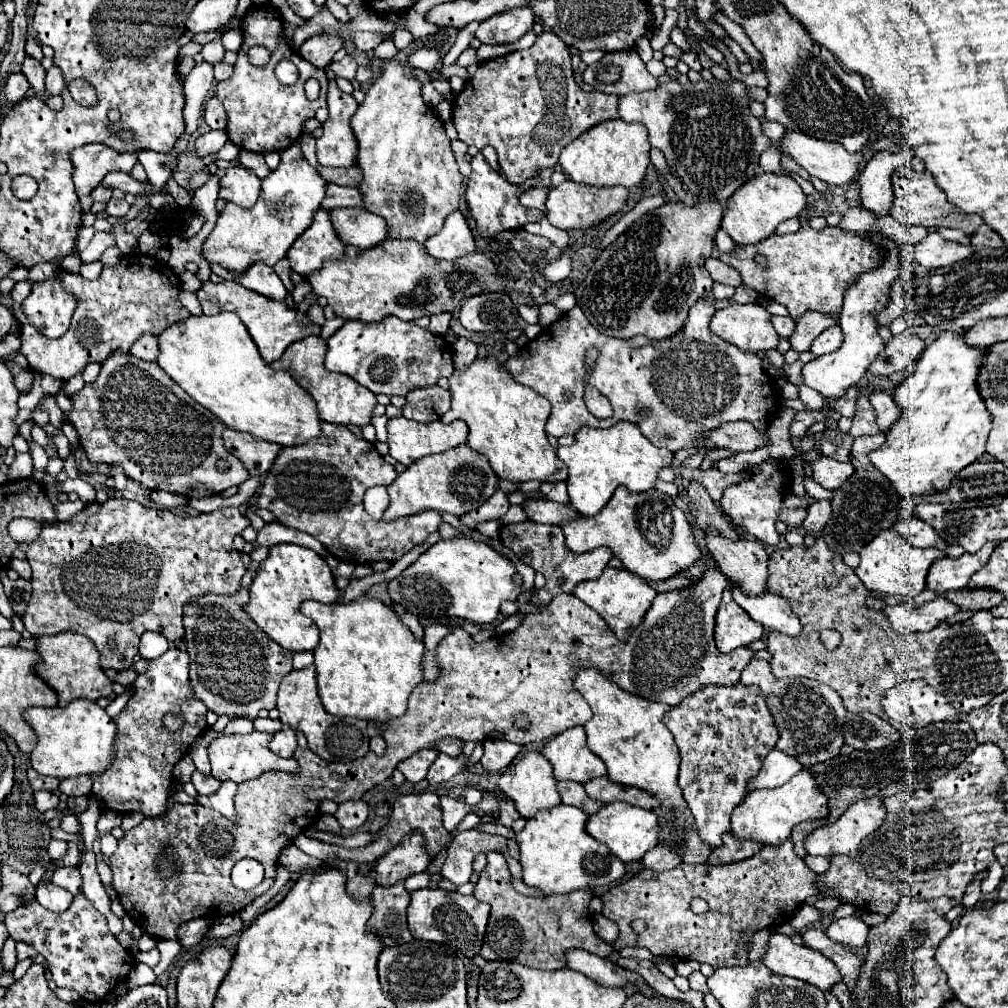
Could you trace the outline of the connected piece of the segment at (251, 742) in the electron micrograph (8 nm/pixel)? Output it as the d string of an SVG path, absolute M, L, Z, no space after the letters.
M248 733L248 735L220 735L216 737L210 747L208 747L208 755L210 755L210 763L212 763L212 775L220 781L234 781L234 783L242 783L248 779L256 779L260 777L264 771L272 771L272 769L280 769L280 771L290 771L294 773L298 769L296 759L282 759L276 753L270 751L268 743L272 741L270 733Z

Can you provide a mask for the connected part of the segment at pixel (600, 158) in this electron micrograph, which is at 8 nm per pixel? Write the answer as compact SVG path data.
M610 119L596 127L590 127L588 131L584 131L584 135L566 145L560 155L560 165L572 181L596 187L608 185L634 187L644 179L648 163L650 163L650 143L646 139L644 125L624 123L622 119Z

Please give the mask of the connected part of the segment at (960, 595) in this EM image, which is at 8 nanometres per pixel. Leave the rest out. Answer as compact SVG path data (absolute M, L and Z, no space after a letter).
M964 587L960 591L946 591L940 595L950 599L952 603L956 603L964 611L992 609L994 605L1002 603L1002 599L1004 599L1004 595L1000 595L1000 591L968 591L968 587Z

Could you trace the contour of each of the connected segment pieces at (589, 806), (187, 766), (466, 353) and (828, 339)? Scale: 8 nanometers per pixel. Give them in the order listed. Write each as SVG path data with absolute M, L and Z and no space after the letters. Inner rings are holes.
M560 781L558 783L558 791L560 791L560 797L562 797L562 803L576 805L576 807L588 811L590 815L598 813L604 807L604 803L596 803L596 799L590 799L588 797L588 793L584 791L584 785L582 783Z
M184 755L182 759L174 766L172 774L174 779L186 783L191 780L193 772L196 770L195 765L189 755Z
M458 337L458 341L452 345L452 355L456 367L466 367L472 359L476 359L476 343L466 337Z
M832 325L832 327L828 327L826 331L822 331L822 333L814 339L810 351L812 351L814 355L828 355L828 353L836 351L840 345L842 345L842 331L840 331L838 325Z

